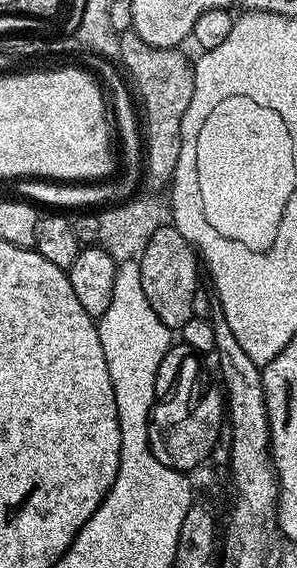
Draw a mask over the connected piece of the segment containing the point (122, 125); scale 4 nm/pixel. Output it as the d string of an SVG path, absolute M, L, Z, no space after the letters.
M87 52L85 56L86 56L86 62L84 62L85 68L89 70L91 74L95 75L99 69L106 69L106 79L100 84L103 89L105 89L108 85L110 85L109 89L105 90L104 93L105 93L105 96L108 98L109 108L112 110L112 125L113 125L113 128L116 130L116 145L117 145L117 148L120 150L120 160L117 162L114 172L111 173L109 177L104 177L100 181L52 181L49 179L22 179L22 180L19 180L17 182L17 185L18 185L17 196L19 198L25 199L33 203L35 206L38 206L38 207L43 207L42 205L50 205L46 207L53 207L55 210L58 210L58 211L71 211L70 209L74 209L73 211L98 211L98 210L101 210L103 207L107 207L111 205L119 205L122 202L129 201L131 198L135 196L135 194L139 192L139 190L137 190L138 184L140 184L141 181L144 181L144 134L140 128L140 113L139 113L139 110L136 108L136 101L135 101L135 98L132 96L131 86L128 84L127 78L124 76L123 70L119 68L119 66L115 64L115 62L111 60L111 58L98 56L98 54L91 53L91 52Z

